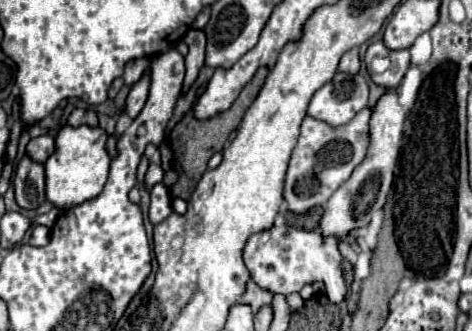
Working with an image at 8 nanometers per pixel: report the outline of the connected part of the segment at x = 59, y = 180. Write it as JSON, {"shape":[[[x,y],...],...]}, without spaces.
{"shape":[[[63,126],[55,136],[55,152],[47,160],[47,200],[57,208],[71,208],[95,198],[109,176],[111,156],[105,148],[108,135],[99,126]]]}

